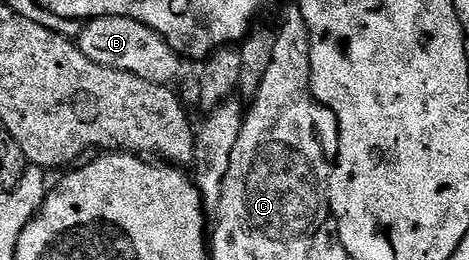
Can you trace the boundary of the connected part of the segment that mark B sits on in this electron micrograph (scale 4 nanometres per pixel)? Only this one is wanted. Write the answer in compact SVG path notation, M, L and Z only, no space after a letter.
M96 17L85 22L82 34L76 37L76 44L92 63L100 63L100 67L112 67L116 71L128 71L132 75L140 75L140 79L148 79L148 83L160 83L170 85L182 73L183 58L172 46L166 42L159 33L152 31L144 23L140 23L131 17Z

